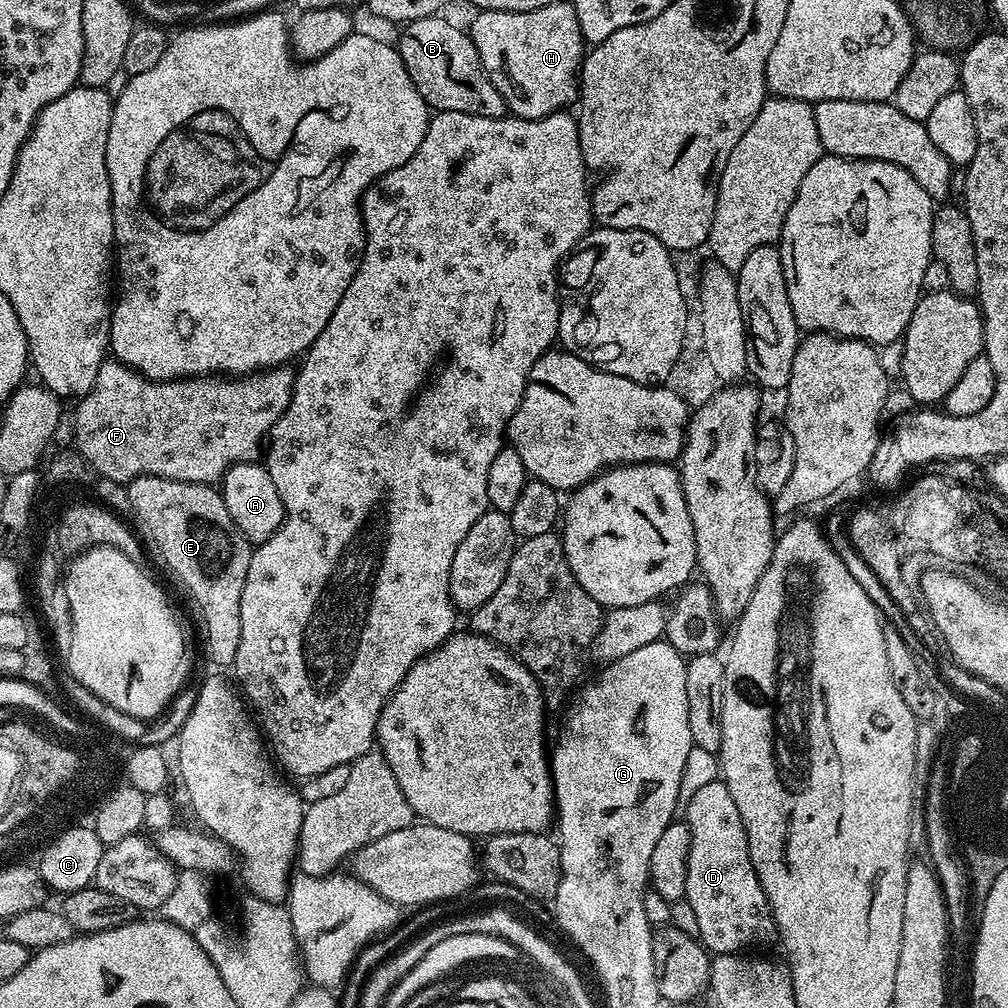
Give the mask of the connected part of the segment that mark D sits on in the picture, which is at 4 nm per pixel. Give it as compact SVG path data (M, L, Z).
M714 778L709 784L701 784L689 796L692 797L688 800L686 823L688 833L692 835L692 845L688 848L688 877L684 896L692 907L692 916L696 919L695 931L700 943L712 954L736 954L741 951L739 948L743 944L750 943L759 934L764 923L769 923L768 900L756 876L756 867L748 853L748 835L727 784L723 779Z

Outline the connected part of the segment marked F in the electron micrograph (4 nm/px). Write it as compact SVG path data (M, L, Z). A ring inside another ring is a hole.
M115 358L105 359L103 366L98 370L98 378L93 388L85 396L79 397L76 408L76 420L74 419L74 448L80 456L92 468L97 477L105 476L108 480L120 486L126 486L134 478L139 476L157 476L167 480L178 482L194 482L195 484L219 485L224 479L226 470L235 464L253 463L261 455L262 445L271 432L273 426L282 418L282 414L290 406L292 386L294 383L293 369L288 366L269 368L263 372L249 374L239 378L229 378L224 374L211 376L189 376L183 380L151 380L141 372L135 372L133 368L127 368Z

